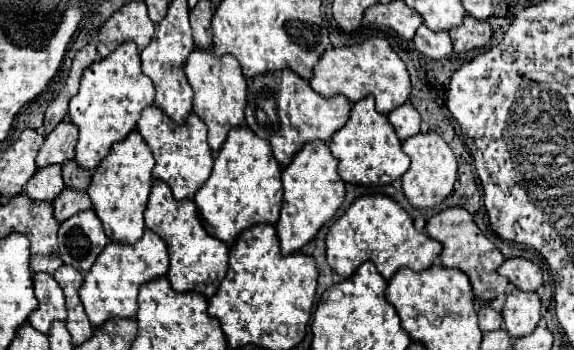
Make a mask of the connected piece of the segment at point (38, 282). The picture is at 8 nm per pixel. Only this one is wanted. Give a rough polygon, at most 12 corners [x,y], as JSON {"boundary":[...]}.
{"boundary":[[33,274],[39,300],[29,322],[47,334],[65,320],[65,296],[51,274]]}

